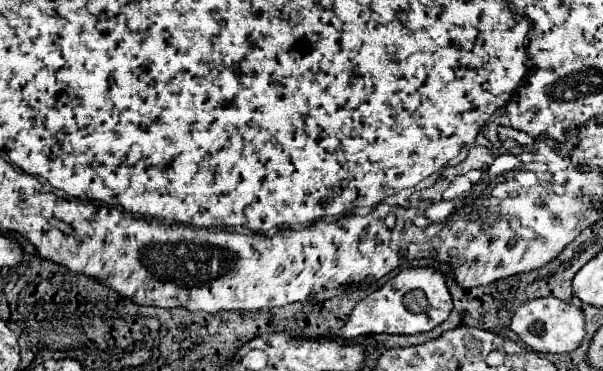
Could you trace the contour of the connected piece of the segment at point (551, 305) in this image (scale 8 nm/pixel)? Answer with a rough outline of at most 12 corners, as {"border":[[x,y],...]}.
{"border":[[557,297],[521,305],[511,329],[543,353],[571,353],[583,311]]}

